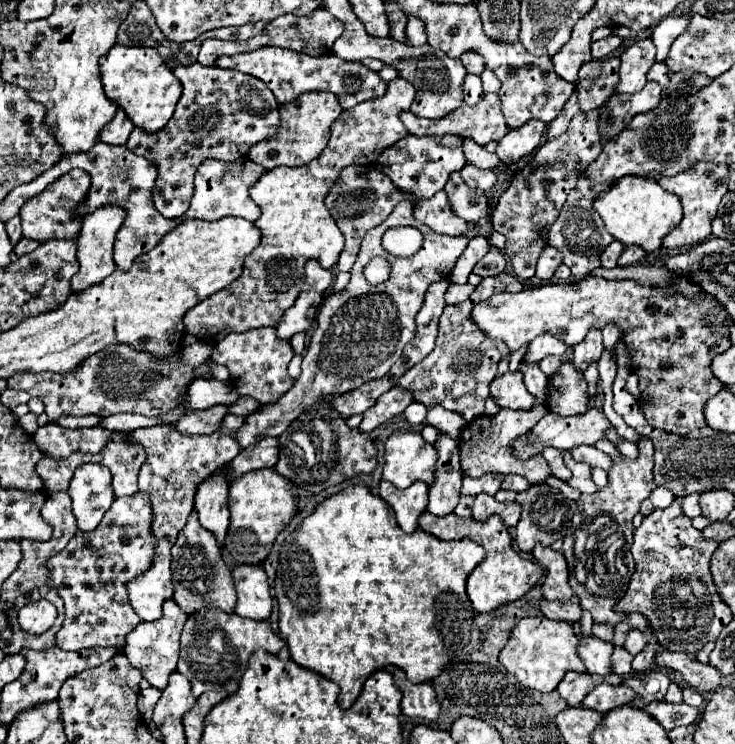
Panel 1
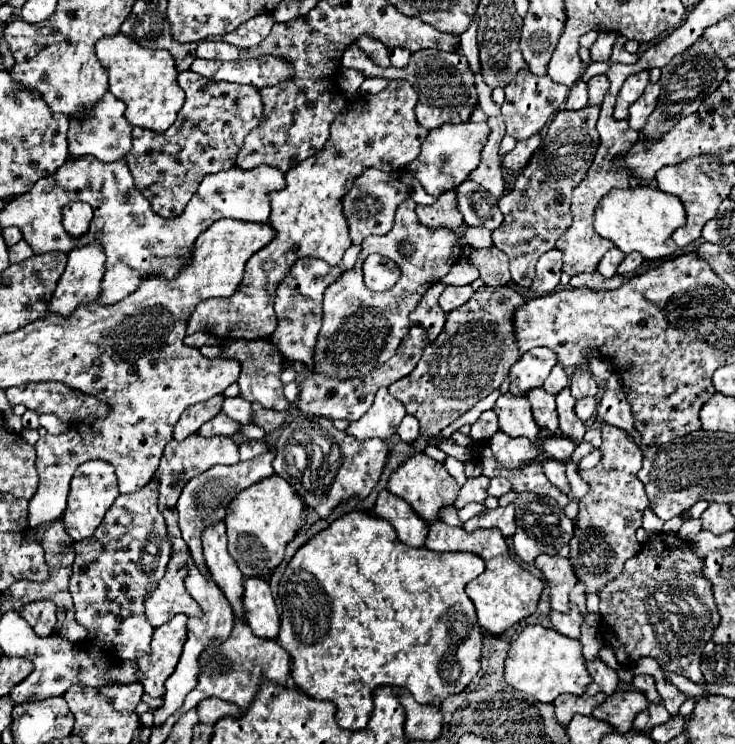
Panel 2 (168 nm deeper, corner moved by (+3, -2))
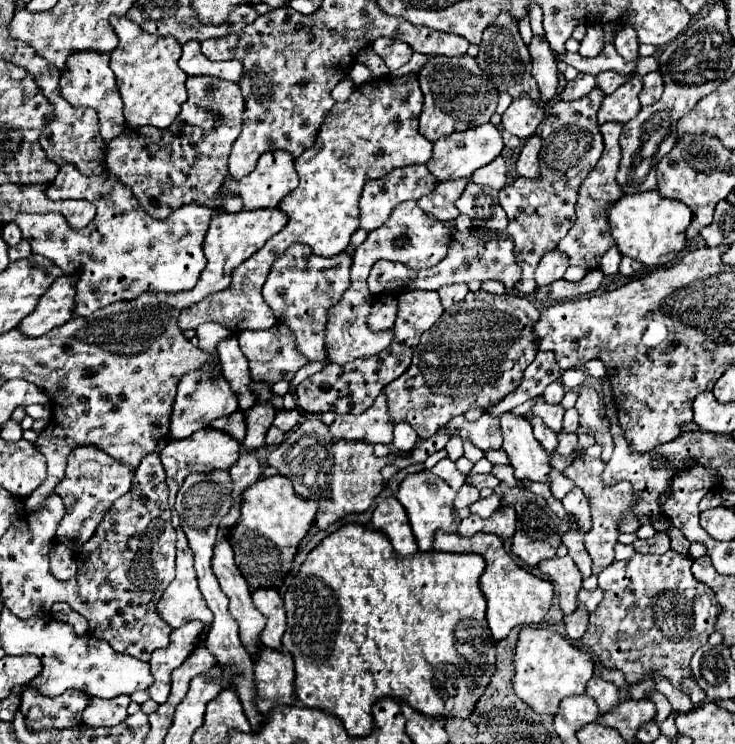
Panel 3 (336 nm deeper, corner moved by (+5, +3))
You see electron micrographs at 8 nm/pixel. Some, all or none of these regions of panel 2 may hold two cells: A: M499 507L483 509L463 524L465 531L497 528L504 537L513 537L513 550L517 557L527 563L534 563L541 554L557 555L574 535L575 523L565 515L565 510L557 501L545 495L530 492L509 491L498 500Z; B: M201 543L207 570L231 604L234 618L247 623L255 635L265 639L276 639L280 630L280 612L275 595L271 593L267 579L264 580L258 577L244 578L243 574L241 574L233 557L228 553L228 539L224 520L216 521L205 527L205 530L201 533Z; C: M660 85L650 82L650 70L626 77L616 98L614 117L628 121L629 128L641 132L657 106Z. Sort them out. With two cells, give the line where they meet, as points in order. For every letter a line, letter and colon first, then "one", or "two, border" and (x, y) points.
A: two, border (499, 506), (510, 503), (514, 507), (515, 529), (513, 535)
B: two, border (244, 578), (241, 581), (243, 590), (240, 600), (242, 619)
C: two, border (649, 81), (640, 95), (627, 108), (627, 119)

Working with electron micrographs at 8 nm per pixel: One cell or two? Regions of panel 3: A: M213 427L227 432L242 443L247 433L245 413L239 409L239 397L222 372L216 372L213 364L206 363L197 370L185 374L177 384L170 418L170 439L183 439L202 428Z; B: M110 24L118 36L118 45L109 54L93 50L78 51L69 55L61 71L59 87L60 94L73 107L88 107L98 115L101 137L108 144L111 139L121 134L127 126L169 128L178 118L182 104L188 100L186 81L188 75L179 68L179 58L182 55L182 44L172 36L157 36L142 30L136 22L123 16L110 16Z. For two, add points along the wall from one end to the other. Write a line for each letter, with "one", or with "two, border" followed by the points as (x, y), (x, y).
A: two, border (239, 409), (228, 415), (216, 418), (210, 426)
B: two, border (109, 54), (107, 58), (108, 66), (114, 75), (122, 102), (122, 115), (127, 125)

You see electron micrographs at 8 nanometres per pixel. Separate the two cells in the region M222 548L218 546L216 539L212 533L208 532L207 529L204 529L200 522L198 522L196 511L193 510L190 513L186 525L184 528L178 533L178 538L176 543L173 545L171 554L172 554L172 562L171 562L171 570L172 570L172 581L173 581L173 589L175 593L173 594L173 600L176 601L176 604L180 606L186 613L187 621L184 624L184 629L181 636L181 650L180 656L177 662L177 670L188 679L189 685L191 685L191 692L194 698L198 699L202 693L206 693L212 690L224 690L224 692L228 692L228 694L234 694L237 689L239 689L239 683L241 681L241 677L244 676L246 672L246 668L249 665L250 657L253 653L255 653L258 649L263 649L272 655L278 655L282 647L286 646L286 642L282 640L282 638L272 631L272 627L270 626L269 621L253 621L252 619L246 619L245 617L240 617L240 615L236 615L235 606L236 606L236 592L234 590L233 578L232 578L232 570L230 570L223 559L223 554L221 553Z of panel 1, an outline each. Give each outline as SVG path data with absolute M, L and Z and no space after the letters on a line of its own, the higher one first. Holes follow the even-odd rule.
M196 511L190 513L186 525L178 533L171 554L173 600L186 613L186 616L211 608L221 609L224 613L235 613L236 592L234 590L232 570L223 559L222 548L218 546L212 533L198 522Z
M209 608L187 616L181 636L181 650L177 670L188 679L194 698L212 690L234 694L249 665L250 657L258 649L278 655L286 642L272 631L269 621L253 621L235 613Z

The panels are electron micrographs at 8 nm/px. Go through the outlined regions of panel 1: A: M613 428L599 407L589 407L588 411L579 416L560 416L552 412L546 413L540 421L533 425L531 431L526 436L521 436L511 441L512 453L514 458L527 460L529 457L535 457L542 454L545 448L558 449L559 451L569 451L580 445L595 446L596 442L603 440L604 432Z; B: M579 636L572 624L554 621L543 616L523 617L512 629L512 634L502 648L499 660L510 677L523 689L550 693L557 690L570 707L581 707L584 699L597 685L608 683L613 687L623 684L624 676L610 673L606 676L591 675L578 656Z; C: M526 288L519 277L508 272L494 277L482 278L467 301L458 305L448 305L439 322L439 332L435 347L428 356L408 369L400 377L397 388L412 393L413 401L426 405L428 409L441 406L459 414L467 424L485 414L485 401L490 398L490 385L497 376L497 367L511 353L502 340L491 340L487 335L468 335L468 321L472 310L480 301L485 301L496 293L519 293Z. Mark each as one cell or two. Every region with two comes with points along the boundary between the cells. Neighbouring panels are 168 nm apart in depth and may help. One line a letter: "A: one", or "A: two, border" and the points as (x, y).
A: one
B: two, border (585, 672), (570, 670), (559, 681), (557, 689)
C: one

